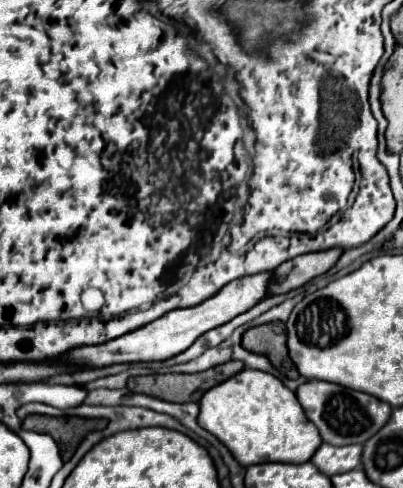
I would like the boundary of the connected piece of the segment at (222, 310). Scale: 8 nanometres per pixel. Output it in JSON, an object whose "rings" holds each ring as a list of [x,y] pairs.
{"rings":[[[264,272],[264,274],[252,274],[252,276],[244,276],[244,278],[236,278],[230,284],[226,284],[216,296],[204,300],[198,306],[192,308],[180,308],[174,312],[164,314],[162,318],[150,322],[148,326],[128,332],[112,342],[100,344],[100,346],[84,346],[84,348],[76,348],[68,354],[64,354],[64,360],[76,362],[76,364],[88,364],[88,368],[102,368],[102,366],[110,366],[110,364],[118,364],[118,362],[138,362],[138,360],[168,360],[180,352],[184,352],[186,348],[190,348],[194,344],[194,340],[198,336],[202,336],[204,332],[222,326],[226,322],[230,322],[232,318],[244,314],[246,310],[250,310],[252,306],[256,306],[260,300],[264,300],[268,296],[268,284],[272,280],[274,272]]]}

